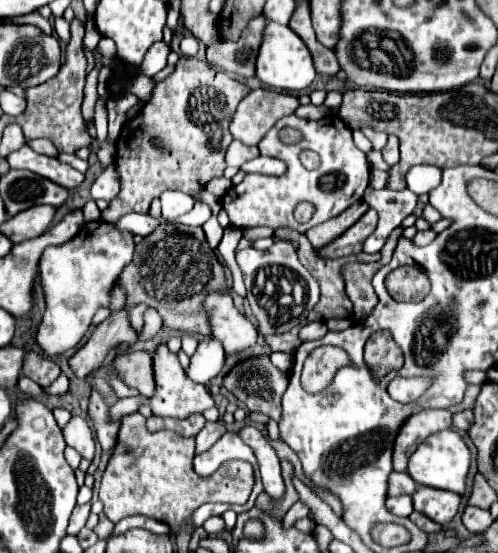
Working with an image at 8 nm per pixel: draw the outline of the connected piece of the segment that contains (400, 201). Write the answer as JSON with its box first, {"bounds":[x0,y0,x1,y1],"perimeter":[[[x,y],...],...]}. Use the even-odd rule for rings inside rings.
{"bounds":[363,189,417,253],"perimeter":[[[367,189],[363,199],[379,213],[379,225],[377,229],[367,237],[363,243],[365,253],[379,253],[391,235],[393,229],[397,229],[407,215],[411,215],[417,207],[417,195],[409,189],[393,191],[393,189]]]}

